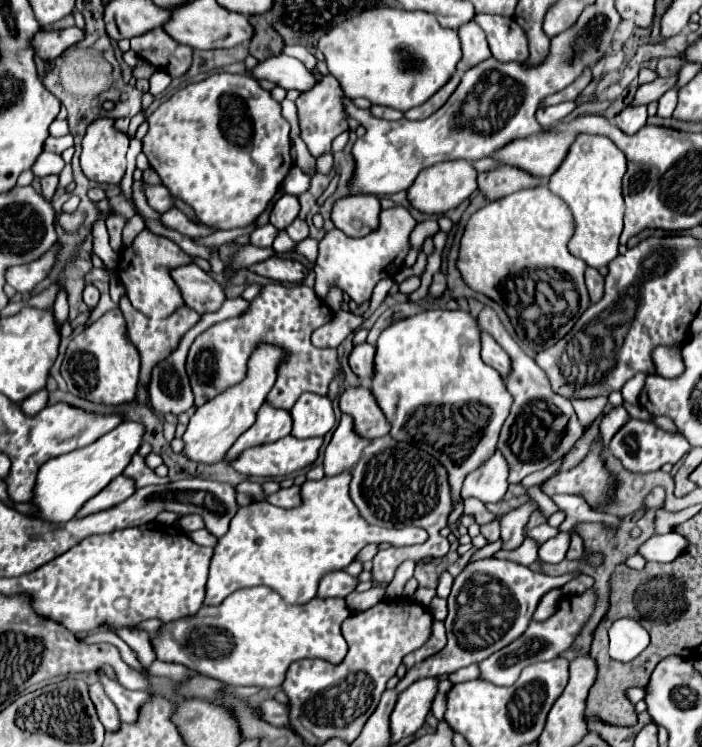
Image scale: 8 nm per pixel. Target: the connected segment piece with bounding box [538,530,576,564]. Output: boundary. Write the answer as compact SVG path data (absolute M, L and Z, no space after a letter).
M568 530L568 532L560 532L558 536L550 538L548 542L544 542L538 550L540 560L542 562L550 562L550 564L558 564L566 558L568 546L570 546L570 536L576 534L576 530Z

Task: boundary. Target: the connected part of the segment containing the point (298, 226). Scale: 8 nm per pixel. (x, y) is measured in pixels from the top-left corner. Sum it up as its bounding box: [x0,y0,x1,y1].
[286,218,308,242]

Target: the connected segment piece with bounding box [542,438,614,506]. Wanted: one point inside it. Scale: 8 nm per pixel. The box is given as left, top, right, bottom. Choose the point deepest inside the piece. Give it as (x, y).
(590, 479)

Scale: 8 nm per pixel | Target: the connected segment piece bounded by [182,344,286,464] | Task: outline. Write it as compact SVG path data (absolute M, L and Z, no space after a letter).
M258 344L258 348L254 348L254 352L248 360L246 378L240 384L218 394L208 404L200 406L194 412L194 416L190 418L188 430L182 438L186 444L184 456L188 456L194 462L204 462L204 464L220 462L226 456L226 452L230 450L230 446L236 442L236 438L240 434L244 434L254 424L258 408L262 406L262 402L266 400L268 392L274 386L274 380L278 376L278 368L280 368L282 360L286 360L284 348L278 348L274 344Z

